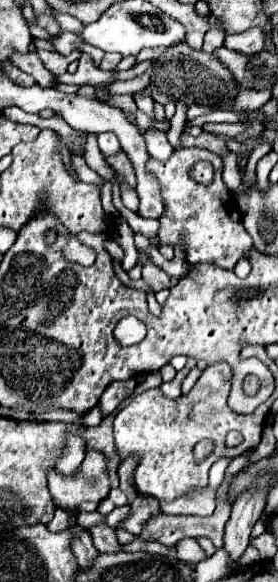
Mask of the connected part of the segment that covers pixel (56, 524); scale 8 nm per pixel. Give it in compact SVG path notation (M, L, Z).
M57 508L55 510L55 516L53 516L53 520L47 524L47 530L51 530L51 532L61 532L61 530L67 530L69 528L69 512L67 510L63 510L63 508Z

